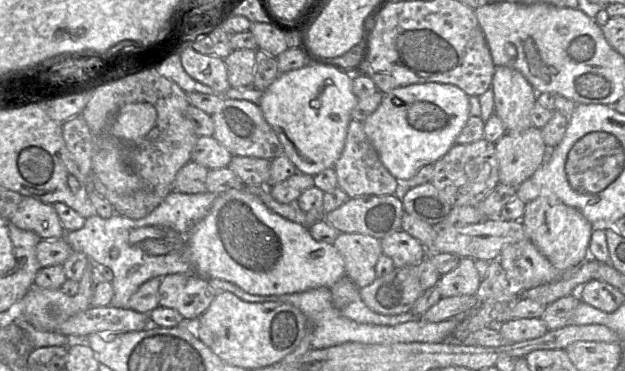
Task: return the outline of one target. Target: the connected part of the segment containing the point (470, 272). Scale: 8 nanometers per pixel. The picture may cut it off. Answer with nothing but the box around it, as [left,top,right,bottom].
[436,257,481,298]

